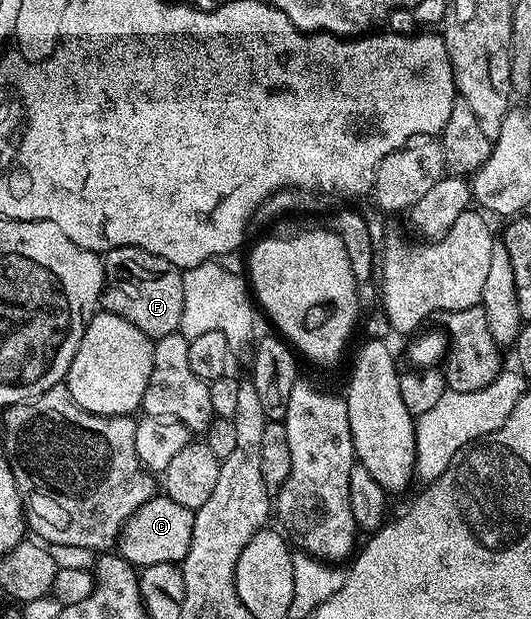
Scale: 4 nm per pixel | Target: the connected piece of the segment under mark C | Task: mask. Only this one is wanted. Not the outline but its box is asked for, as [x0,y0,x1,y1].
[117,495,194,567]

